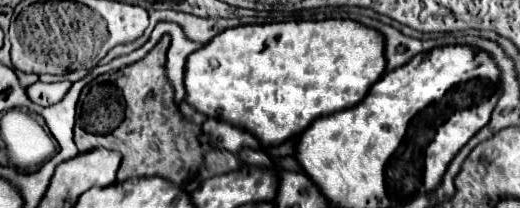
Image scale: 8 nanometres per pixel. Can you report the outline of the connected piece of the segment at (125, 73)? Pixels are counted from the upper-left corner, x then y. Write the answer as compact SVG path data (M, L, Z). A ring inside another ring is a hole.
M166 34L142 60L120 72L94 78L78 98L74 142L80 152L102 146L122 154L118 182L138 176L162 176L174 184L184 184L204 164L208 138L200 126L180 114L172 86L168 86L164 70L168 46L170 36Z

